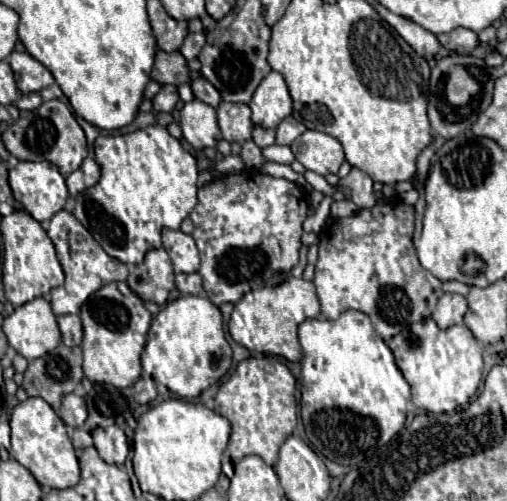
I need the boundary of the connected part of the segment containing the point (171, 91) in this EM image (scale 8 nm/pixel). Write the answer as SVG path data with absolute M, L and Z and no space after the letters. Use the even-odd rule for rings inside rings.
M163 86L155 98L153 98L153 110L155 112L171 112L179 102L177 86Z

